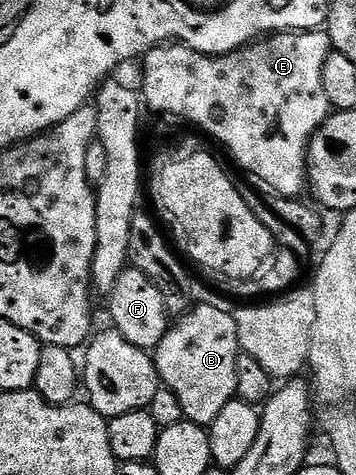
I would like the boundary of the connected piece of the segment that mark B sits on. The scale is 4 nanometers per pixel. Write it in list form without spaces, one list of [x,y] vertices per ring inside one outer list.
[[[204,303],[201,307],[193,306],[169,326],[166,337],[162,337],[155,349],[154,358],[161,384],[169,387],[174,397],[178,397],[185,420],[208,429],[227,403],[236,399],[236,362],[241,354],[238,325],[234,325],[232,311],[223,311],[220,307]]]

